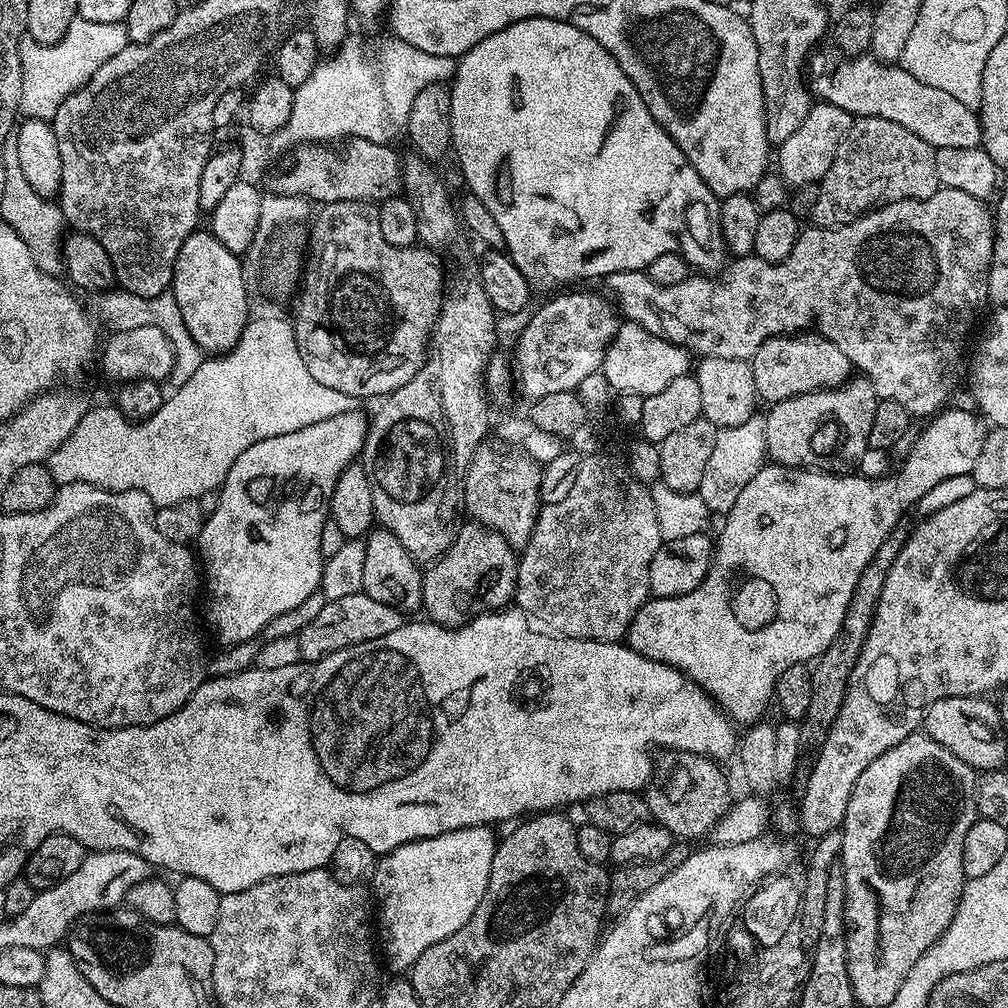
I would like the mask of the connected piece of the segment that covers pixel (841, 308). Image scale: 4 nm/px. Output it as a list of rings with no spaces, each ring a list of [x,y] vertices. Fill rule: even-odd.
[[[942,186],[930,198],[899,200],[893,204],[886,204],[859,216],[854,222],[840,224],[837,228],[805,227],[801,231],[794,250],[785,260],[771,264],[758,258],[755,254],[741,256],[735,261],[737,264],[732,268],[732,277],[722,281],[721,284],[716,281],[719,279],[709,278],[704,274],[692,274],[687,280],[678,282],[674,286],[662,286],[654,283],[648,277],[647,271],[644,270],[615,272],[606,277],[603,284],[605,290],[609,292],[607,295],[614,301],[619,315],[625,321],[642,326],[646,330],[650,330],[650,334],[663,340],[669,340],[671,344],[678,344],[680,347],[688,349],[689,353],[696,355],[697,352],[697,357],[700,358],[713,356],[714,358],[738,358],[751,361],[758,346],[762,346],[762,342],[766,342],[772,336],[786,336],[797,330],[815,330],[830,342],[834,342],[834,346],[838,346],[838,350],[842,350],[849,365],[855,366],[855,369],[874,386],[880,400],[898,402],[898,406],[907,410],[909,417],[924,416],[923,418],[928,418],[941,411],[949,403],[952,392],[958,387],[956,379],[959,376],[961,379],[962,376],[960,359],[964,356],[964,339],[967,338],[968,331],[971,330],[972,323],[976,320],[976,311],[979,310],[980,303],[982,305],[985,303],[988,290],[988,267],[992,261],[992,247],[994,246],[993,219],[993,209],[985,201],[974,198],[962,190]]]

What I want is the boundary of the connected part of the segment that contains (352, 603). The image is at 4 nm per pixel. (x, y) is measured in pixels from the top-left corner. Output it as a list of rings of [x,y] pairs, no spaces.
[[[363,590],[346,594],[346,598],[334,598],[322,606],[318,618],[310,622],[299,634],[300,654],[305,661],[321,660],[343,648],[349,648],[374,638],[383,638],[385,634],[394,634],[406,623],[405,613],[386,602],[374,602]]]

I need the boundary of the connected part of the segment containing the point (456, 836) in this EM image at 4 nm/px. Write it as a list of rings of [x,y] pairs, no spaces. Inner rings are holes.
[[[488,826],[450,830],[450,834],[438,834],[434,838],[406,842],[392,852],[383,853],[377,859],[370,887],[375,907],[376,904],[380,907],[378,944],[382,952],[384,947],[390,967],[411,969],[418,957],[426,950],[430,950],[430,946],[434,946],[434,942],[450,938],[450,934],[462,930],[462,926],[470,922],[474,910],[478,910],[478,902],[482,902],[482,894],[486,894],[486,885],[494,862],[498,836],[492,832],[495,831]]]

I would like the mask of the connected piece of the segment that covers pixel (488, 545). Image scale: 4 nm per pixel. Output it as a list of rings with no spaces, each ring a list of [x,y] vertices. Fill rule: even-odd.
[[[467,522],[455,529],[452,545],[447,548],[443,555],[439,557],[431,565],[432,569],[427,569],[424,572],[424,603],[422,605],[423,611],[428,611],[427,619],[433,624],[441,624],[443,628],[459,628],[461,624],[465,623],[469,618],[485,611],[485,610],[499,610],[505,606],[511,605],[513,603],[516,594],[516,561],[518,559],[517,553],[514,551],[511,544],[509,544],[508,539],[502,534],[498,534],[492,528],[488,528],[486,525],[479,522]]]

